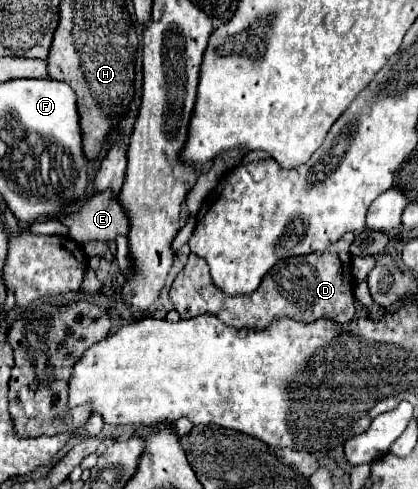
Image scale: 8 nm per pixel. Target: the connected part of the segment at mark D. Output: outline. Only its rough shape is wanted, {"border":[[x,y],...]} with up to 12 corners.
{"border":[[347,232],[229,296],[189,254],[169,288],[181,318],[233,328],[277,316],[355,318]]}

